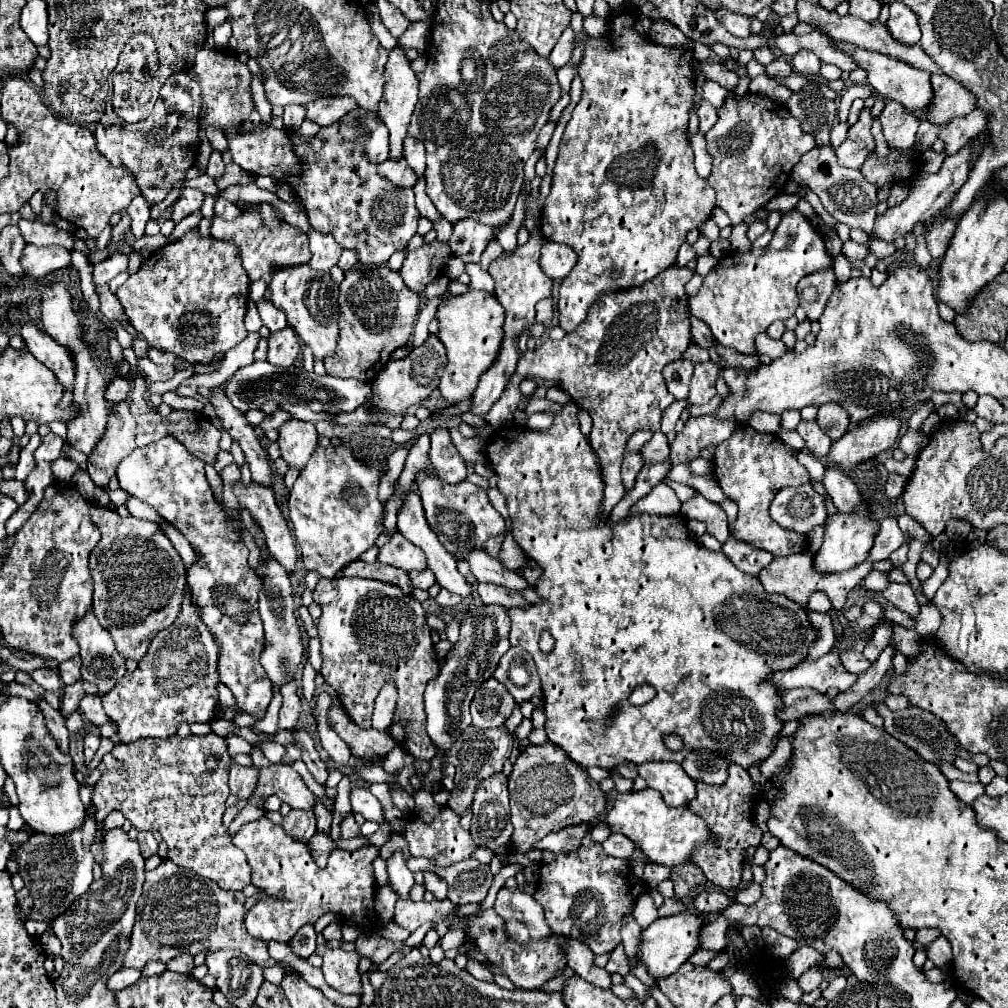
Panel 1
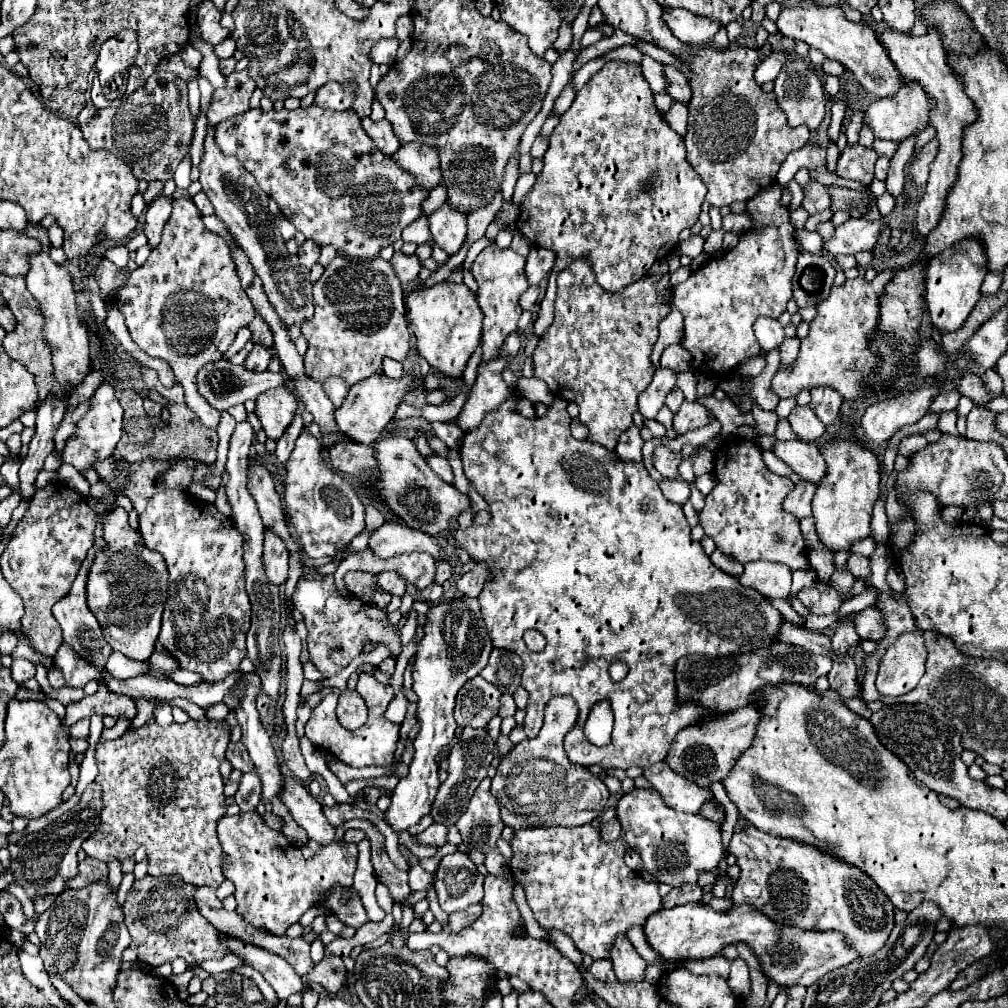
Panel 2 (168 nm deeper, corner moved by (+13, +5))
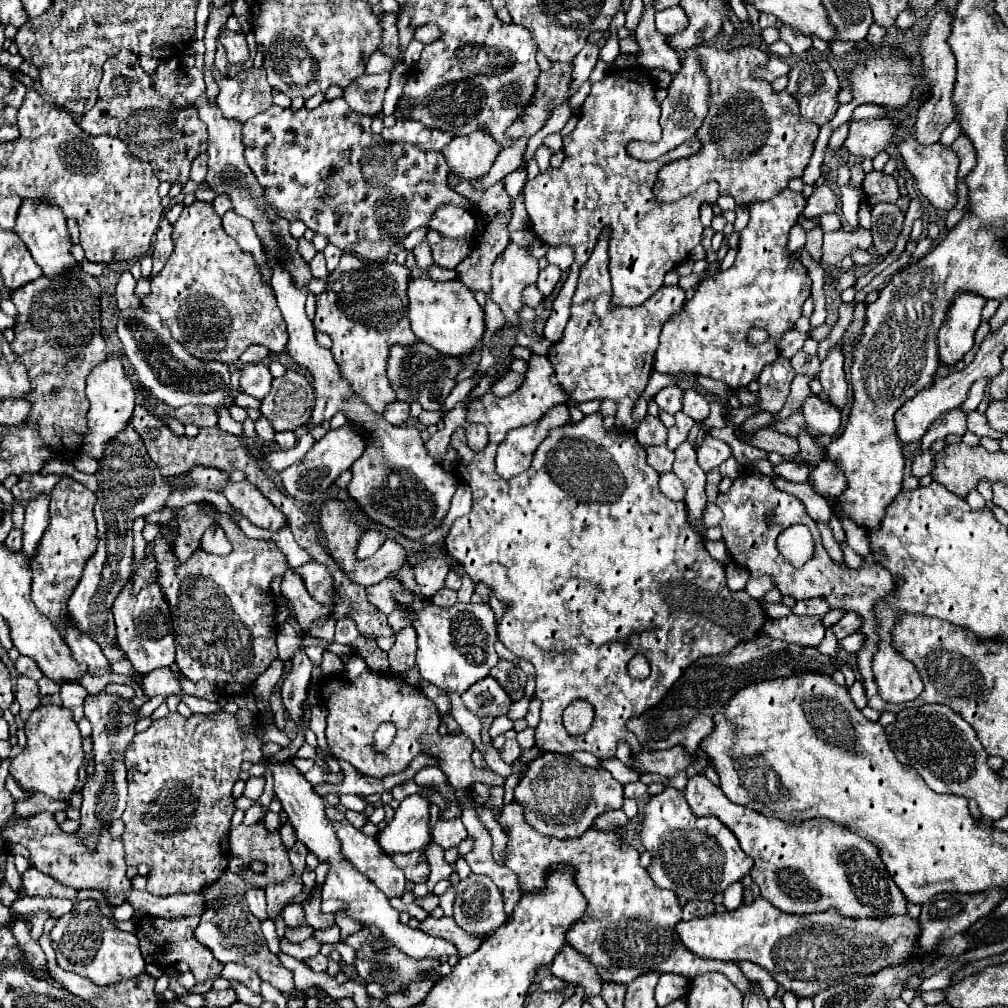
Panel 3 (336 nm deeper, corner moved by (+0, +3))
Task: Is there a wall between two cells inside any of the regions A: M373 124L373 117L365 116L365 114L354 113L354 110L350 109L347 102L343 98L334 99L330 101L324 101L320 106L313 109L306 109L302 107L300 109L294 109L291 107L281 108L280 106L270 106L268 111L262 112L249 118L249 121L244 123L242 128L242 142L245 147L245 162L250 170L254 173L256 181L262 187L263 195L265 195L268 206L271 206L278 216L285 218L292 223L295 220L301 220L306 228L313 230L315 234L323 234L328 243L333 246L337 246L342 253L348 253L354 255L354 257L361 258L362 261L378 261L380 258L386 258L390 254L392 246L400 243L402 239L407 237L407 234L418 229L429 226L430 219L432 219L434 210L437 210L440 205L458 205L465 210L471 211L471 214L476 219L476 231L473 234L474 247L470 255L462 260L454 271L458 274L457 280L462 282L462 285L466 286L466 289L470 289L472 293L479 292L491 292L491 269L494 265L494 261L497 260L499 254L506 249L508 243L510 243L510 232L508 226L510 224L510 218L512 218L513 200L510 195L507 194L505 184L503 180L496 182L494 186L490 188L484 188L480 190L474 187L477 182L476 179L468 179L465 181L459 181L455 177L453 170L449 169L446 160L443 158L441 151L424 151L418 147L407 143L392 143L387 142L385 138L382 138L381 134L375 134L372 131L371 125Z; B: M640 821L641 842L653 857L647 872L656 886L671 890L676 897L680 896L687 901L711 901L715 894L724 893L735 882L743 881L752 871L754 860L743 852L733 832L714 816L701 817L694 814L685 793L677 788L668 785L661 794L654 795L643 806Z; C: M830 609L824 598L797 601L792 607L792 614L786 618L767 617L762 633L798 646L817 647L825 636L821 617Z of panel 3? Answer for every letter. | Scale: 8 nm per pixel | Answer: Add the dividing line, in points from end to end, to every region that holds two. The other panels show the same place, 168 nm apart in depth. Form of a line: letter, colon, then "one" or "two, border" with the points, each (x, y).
A: two, border (449, 169), (446, 175), (447, 183), (460, 196), (467, 198), (471, 202), (471, 210)
B: one
C: two, border (792, 613), (798, 615), (817, 615), (820, 617)

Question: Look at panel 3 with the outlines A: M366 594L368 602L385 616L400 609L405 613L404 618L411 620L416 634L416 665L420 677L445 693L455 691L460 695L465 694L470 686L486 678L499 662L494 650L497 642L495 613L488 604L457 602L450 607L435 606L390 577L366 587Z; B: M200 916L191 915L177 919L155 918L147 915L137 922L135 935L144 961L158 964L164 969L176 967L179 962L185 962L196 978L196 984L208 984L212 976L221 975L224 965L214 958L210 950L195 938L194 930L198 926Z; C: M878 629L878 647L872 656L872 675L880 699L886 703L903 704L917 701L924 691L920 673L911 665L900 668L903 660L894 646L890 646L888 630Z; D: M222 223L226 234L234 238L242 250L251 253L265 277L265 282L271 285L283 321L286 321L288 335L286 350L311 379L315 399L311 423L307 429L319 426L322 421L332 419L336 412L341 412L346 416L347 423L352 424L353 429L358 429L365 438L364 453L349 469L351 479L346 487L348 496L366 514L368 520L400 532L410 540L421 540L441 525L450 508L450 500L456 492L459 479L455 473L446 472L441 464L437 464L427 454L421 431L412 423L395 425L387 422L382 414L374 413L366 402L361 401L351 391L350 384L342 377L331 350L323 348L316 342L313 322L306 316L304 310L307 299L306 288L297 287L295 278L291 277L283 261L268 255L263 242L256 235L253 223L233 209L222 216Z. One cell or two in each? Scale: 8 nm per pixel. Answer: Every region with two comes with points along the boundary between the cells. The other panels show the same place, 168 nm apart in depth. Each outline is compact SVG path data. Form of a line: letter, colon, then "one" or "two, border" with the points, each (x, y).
A: two, border (407, 590), (397, 590), (392, 595), (395, 604), (399, 608)
B: one
C: one
D: two, border (266, 252), (265, 264), (270, 272), (269, 282)

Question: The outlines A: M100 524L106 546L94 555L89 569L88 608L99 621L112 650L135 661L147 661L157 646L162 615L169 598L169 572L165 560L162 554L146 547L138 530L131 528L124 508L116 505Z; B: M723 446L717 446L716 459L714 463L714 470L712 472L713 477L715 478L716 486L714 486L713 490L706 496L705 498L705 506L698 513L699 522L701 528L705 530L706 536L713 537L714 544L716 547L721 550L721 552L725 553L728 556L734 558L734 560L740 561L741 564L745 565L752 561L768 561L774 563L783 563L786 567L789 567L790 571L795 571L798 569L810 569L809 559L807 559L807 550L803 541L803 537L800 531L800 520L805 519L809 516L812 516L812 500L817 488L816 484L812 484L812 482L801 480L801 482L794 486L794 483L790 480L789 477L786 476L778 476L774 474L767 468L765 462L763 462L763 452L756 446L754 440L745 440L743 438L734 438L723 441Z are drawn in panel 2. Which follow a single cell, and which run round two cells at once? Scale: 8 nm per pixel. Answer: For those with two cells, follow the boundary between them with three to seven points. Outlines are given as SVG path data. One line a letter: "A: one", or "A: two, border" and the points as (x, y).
A: one
B: two, border (794, 486), (783, 498), (781, 507), (799, 521)

